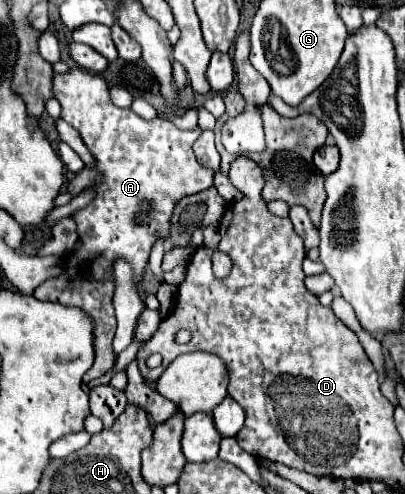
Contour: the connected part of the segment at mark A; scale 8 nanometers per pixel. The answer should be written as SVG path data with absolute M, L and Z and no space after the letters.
M72 68L66 74L54 74L52 94L62 106L62 118L80 132L84 144L96 158L96 170L82 168L70 182L68 190L76 196L84 186L96 184L98 194L90 206L72 214L82 248L68 256L64 274L40 284L34 296L38 300L58 302L64 306L78 306L94 318L96 360L92 370L84 376L84 382L88 384L112 370L116 362L116 354L112 352L112 336L116 332L112 306L112 260L116 256L124 256L132 264L134 280L138 282L158 234L168 238L174 204L188 194L210 188L216 172L198 164L192 152L192 144L200 136L200 128L180 130L164 118L146 122L132 110L116 108L110 100L108 84L98 74L78 68Z

